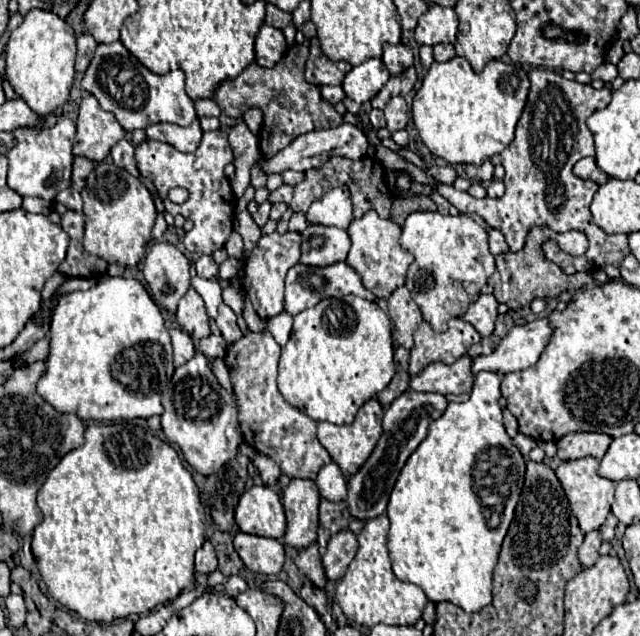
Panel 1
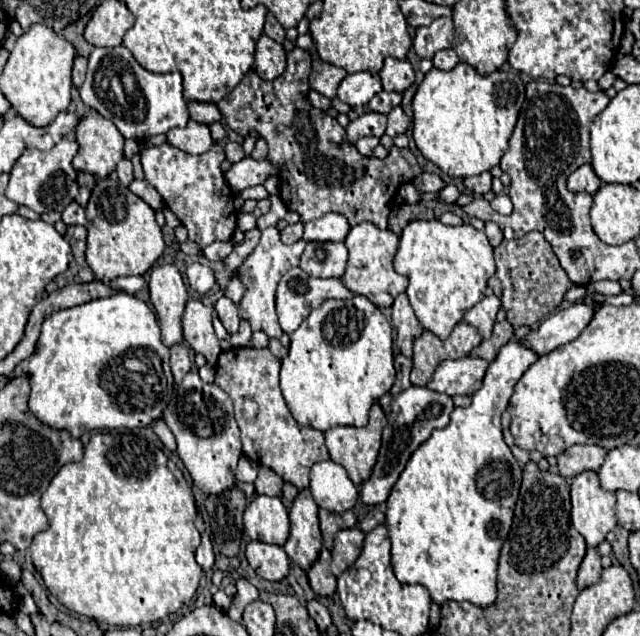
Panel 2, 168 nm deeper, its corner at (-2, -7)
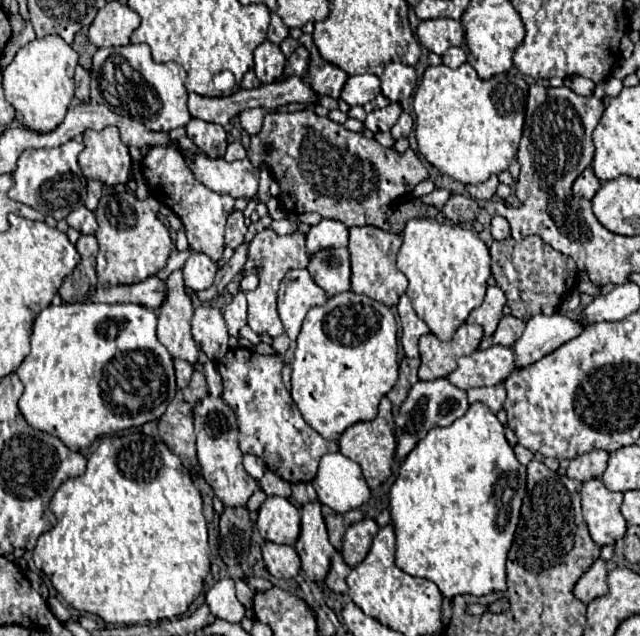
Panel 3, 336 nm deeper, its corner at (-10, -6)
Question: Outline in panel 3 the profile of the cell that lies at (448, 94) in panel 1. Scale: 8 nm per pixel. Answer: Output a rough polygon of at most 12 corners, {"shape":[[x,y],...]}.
{"shape":[[431,65],[419,153],[463,185],[505,171],[523,131],[517,69]]}

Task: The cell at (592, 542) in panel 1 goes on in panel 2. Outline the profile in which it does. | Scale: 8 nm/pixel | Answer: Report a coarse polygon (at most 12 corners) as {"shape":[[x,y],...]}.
{"shape":[[587,548],[579,566],[579,590],[597,584],[603,568],[597,548]]}

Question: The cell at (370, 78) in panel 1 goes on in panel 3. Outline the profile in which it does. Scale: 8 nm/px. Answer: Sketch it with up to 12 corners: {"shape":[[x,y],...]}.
{"shape":[[377,75],[347,79],[341,99],[365,105],[381,93]]}

